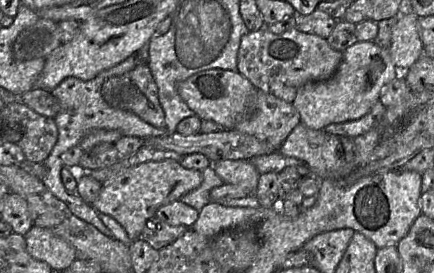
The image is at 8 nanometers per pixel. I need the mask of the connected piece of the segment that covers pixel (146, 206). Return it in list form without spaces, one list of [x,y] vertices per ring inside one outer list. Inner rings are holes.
[[[165,159],[144,162],[103,183],[92,207],[98,213],[114,218],[124,227],[129,238],[135,240],[142,237],[145,224],[155,216],[161,206],[179,200],[184,194],[196,189],[202,183],[202,179],[202,171],[186,169],[180,161]]]

